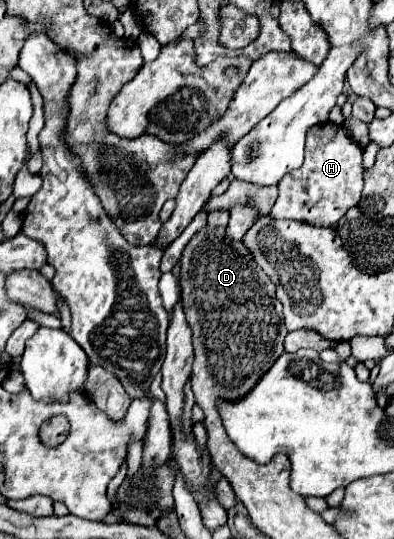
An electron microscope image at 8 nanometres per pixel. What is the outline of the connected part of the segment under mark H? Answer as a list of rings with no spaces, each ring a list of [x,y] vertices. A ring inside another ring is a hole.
[[[332,121],[316,125],[306,135],[302,167],[284,175],[278,183],[278,199],[272,207],[272,217],[332,227],[344,217],[348,207],[354,207],[360,201],[363,173],[362,149],[348,137],[344,127],[334,125]]]

